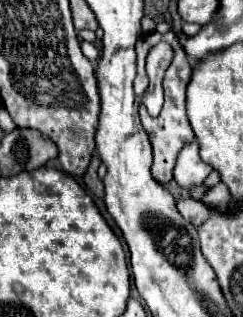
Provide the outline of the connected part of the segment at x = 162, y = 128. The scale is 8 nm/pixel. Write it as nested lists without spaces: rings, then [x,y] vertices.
[[[168,31],[166,35],[160,35],[160,33],[150,33],[150,35],[144,35],[138,39],[136,43],[136,53],[138,53],[138,59],[136,59],[136,67],[138,67],[138,73],[136,73],[136,81],[134,81],[134,93],[136,95],[142,95],[146,89],[148,89],[148,75],[146,75],[146,69],[144,69],[144,61],[146,61],[146,55],[148,51],[160,43],[160,41],[166,41],[170,43],[172,51],[174,51],[174,57],[172,57],[172,63],[168,65],[166,69],[166,75],[164,75],[164,107],[160,111],[158,117],[150,117],[146,107],[140,105],[140,121],[142,121],[142,127],[144,131],[148,133],[150,137],[150,143],[152,143],[152,151],[154,151],[154,163],[152,163],[152,177],[166,185],[168,181],[172,181],[172,169],[174,169],[174,163],[176,163],[176,157],[180,153],[180,149],[194,139],[194,131],[188,123],[188,117],[186,117],[186,85],[190,81],[190,75],[192,75],[192,67],[188,65],[186,61],[186,53],[182,49],[182,45],[178,43],[176,35],[172,31]]]

